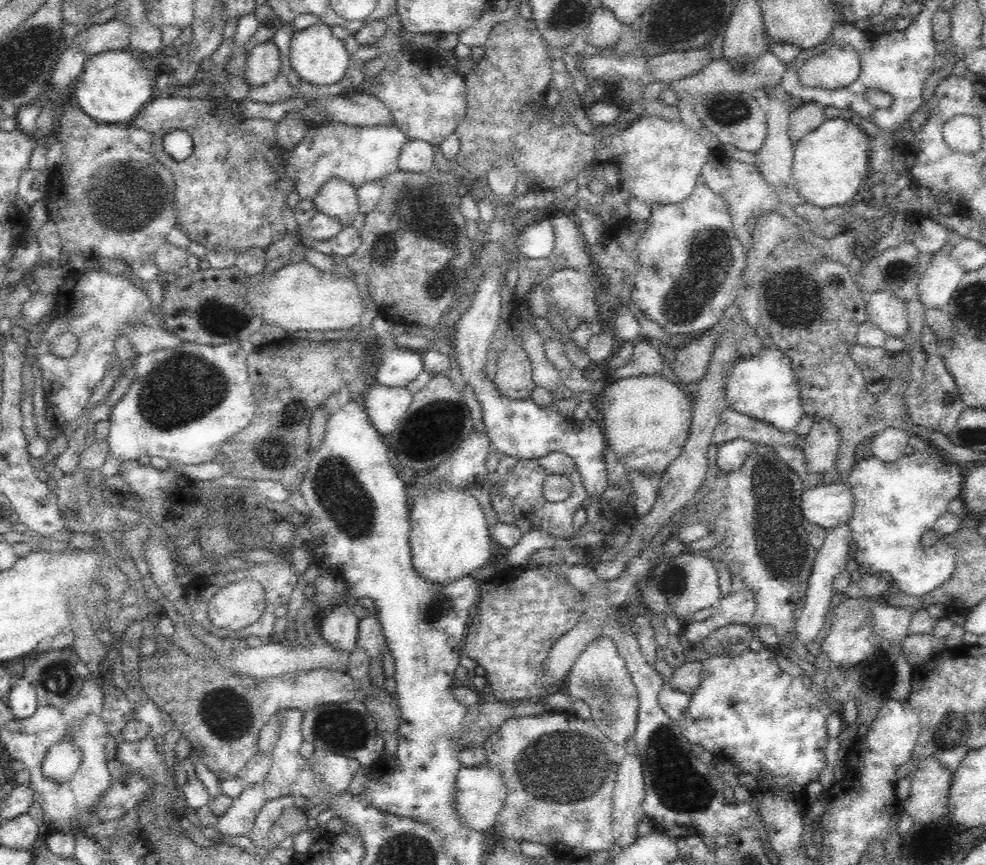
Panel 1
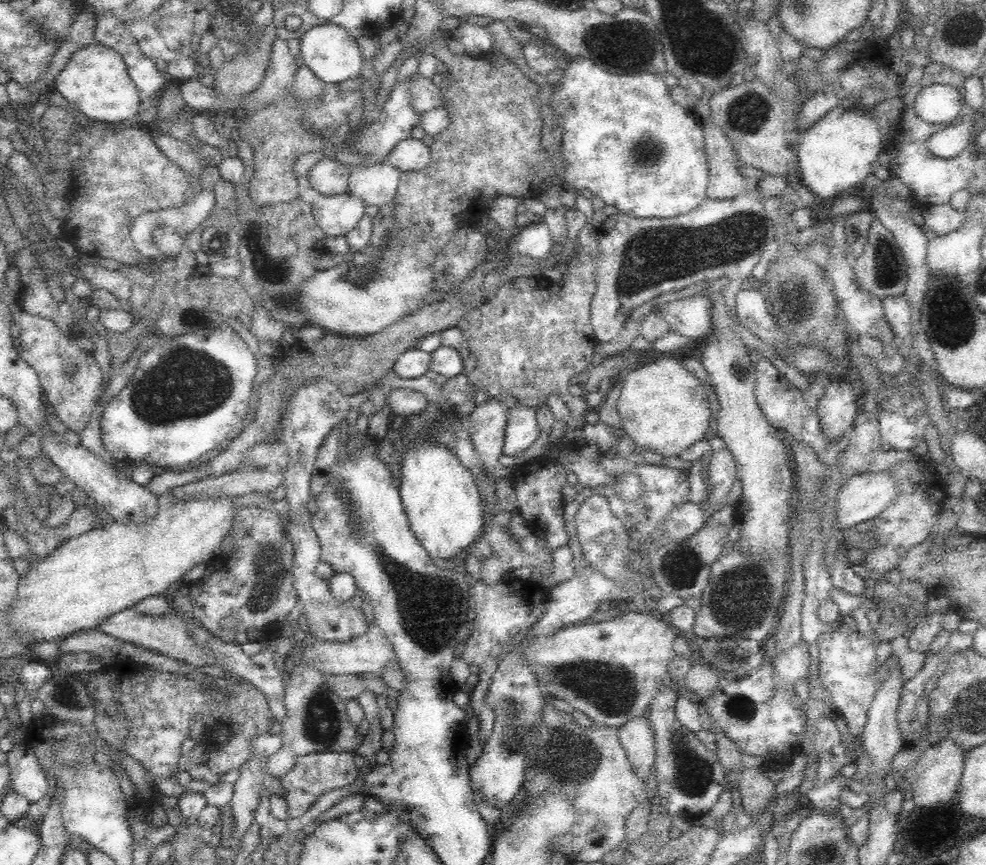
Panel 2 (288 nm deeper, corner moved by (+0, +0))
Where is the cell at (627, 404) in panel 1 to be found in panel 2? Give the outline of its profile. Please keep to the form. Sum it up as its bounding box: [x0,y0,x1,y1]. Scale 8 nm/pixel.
[618,358,712,458]

